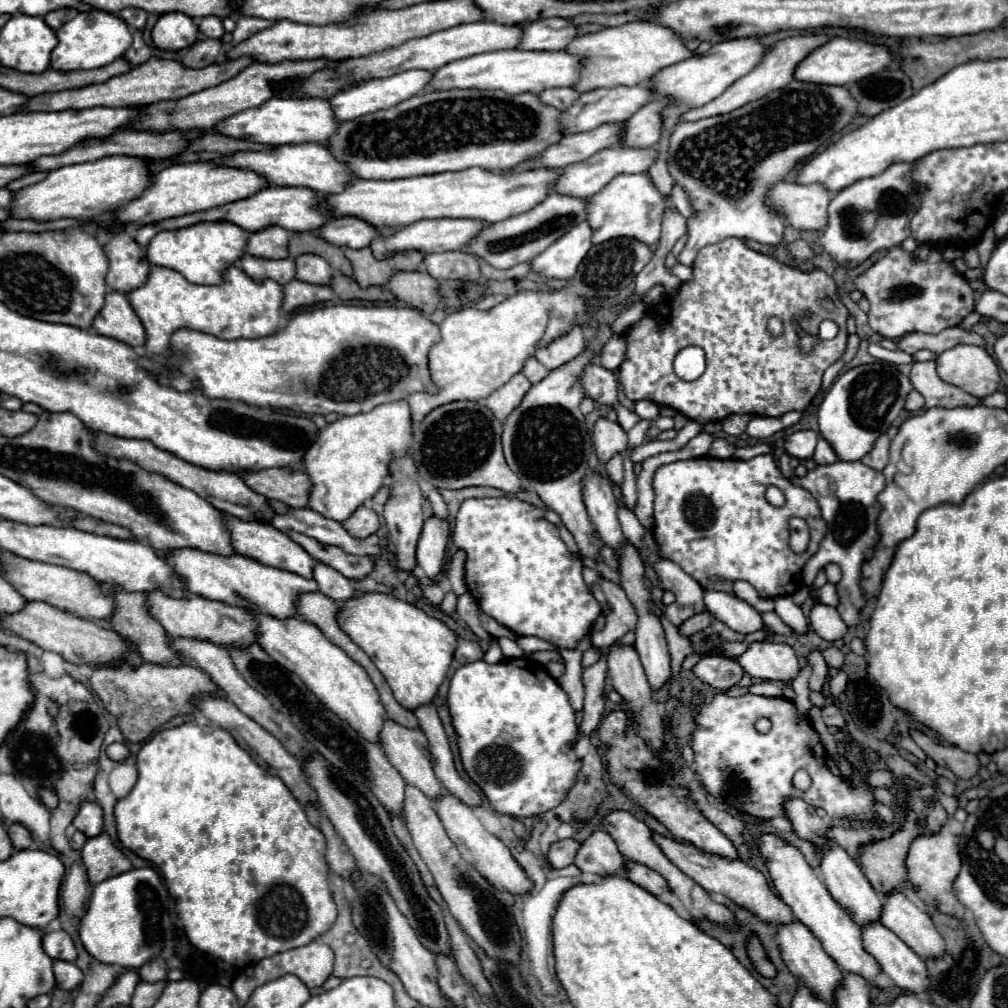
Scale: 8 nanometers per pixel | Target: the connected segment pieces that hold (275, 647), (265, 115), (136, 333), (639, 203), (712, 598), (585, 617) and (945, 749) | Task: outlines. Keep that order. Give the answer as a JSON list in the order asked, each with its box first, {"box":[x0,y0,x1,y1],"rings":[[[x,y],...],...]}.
[{"box":[254,615,386,743],"rings":[[[268,615],[254,617],[260,621],[260,647],[286,671],[298,675],[302,683],[318,697],[318,701],[328,711],[336,713],[342,721],[346,721],[362,739],[370,743],[380,743],[380,731],[386,721],[386,711],[368,673],[358,663],[354,663],[340,647],[332,645],[320,633],[320,629],[316,629],[316,625],[304,621],[302,617],[292,617],[284,621]]]},{"box":[212,97,338,145],"rings":[[[272,97],[258,107],[250,107],[218,121],[212,131],[226,135],[230,139],[244,139],[250,143],[262,145],[286,145],[286,143],[322,143],[338,127],[338,121],[332,117],[328,101],[288,101]]]},{"box":[94,291,146,347],"rings":[[[110,291],[106,295],[106,303],[102,311],[96,315],[94,325],[96,333],[104,337],[112,337],[118,341],[124,341],[130,347],[144,347],[146,343],[146,333],[144,325],[134,313],[128,297],[118,291]]]},{"box":[586,173,694,245],"rings":[[[640,173],[640,175],[620,175],[614,177],[604,189],[594,193],[586,199],[586,219],[592,229],[592,243],[602,243],[612,237],[636,237],[638,241],[644,241],[648,245],[656,243],[660,239],[660,223],[666,207],[676,207],[684,217],[690,217],[694,211],[688,205],[688,195],[680,185],[674,185],[672,199],[660,197],[658,189],[652,185],[652,181]]]},{"box":[704,591,766,635],"rings":[[[704,591],[704,601],[708,611],[736,633],[748,635],[766,629],[760,613],[734,595],[722,591]]]},{"box":[450,497,602,649],"rings":[[[516,497],[464,501],[454,521],[450,555],[458,547],[466,551],[464,577],[470,595],[486,615],[512,629],[516,635],[536,635],[560,649],[574,649],[592,631],[596,617],[602,613],[600,603],[582,579],[582,561],[568,551],[560,539],[558,527],[548,523],[542,511],[530,503]]]},{"box":[910,729,978,779],"rings":[[[910,729],[910,737],[914,739],[914,743],[936,763],[942,767],[948,767],[956,777],[960,779],[970,779],[972,775],[978,773],[978,757],[972,753],[962,751],[960,747],[954,745],[940,745],[936,741],[932,741],[928,735]]]}]

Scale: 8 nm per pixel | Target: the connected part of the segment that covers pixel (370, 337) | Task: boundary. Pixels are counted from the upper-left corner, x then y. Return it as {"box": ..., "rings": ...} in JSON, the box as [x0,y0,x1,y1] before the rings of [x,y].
{"box":[162,305,440,415],"rings":[[[332,305],[312,311],[296,313],[288,325],[276,335],[262,339],[234,339],[224,341],[214,335],[180,329],[172,335],[172,353],[166,361],[182,375],[174,377],[164,373],[162,383],[174,389],[188,391],[194,387],[204,389],[206,397],[212,399],[234,399],[256,407],[292,409],[310,415],[358,415],[372,411],[374,407],[390,401],[406,399],[408,395],[424,391],[436,393],[428,371],[428,349],[440,341],[440,329],[422,311],[412,307],[354,307],[354,305]]]}

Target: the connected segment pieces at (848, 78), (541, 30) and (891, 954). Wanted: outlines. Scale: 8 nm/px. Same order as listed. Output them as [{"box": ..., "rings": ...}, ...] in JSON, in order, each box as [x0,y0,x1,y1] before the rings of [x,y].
[{"box":[794,39,890,85],"rings":[[[830,39],[822,47],[814,49],[808,57],[804,57],[796,69],[794,79],[802,83],[816,83],[816,85],[848,85],[852,81],[860,81],[860,77],[868,77],[886,69],[890,63],[890,51],[884,45],[870,45],[858,39]]]},{"box":[518,19,578,51],"rings":[[[540,19],[524,27],[518,49],[524,51],[560,51],[578,35],[570,19]]]},{"box":[862,923,930,993],"rings":[[[870,923],[862,929],[864,949],[880,963],[882,971],[906,993],[928,993],[930,979],[924,959],[920,959],[900,937],[882,923]]]}]

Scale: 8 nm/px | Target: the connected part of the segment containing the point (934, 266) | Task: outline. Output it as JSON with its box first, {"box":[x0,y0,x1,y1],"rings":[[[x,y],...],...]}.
{"box":[856,247,974,339],"rings":[[[894,247],[856,279],[856,289],[870,301],[870,327],[888,339],[900,339],[914,331],[936,335],[960,325],[974,311],[974,293],[968,281],[954,271],[952,263],[942,261],[940,251],[932,251],[926,261],[912,261],[910,253]]]}

